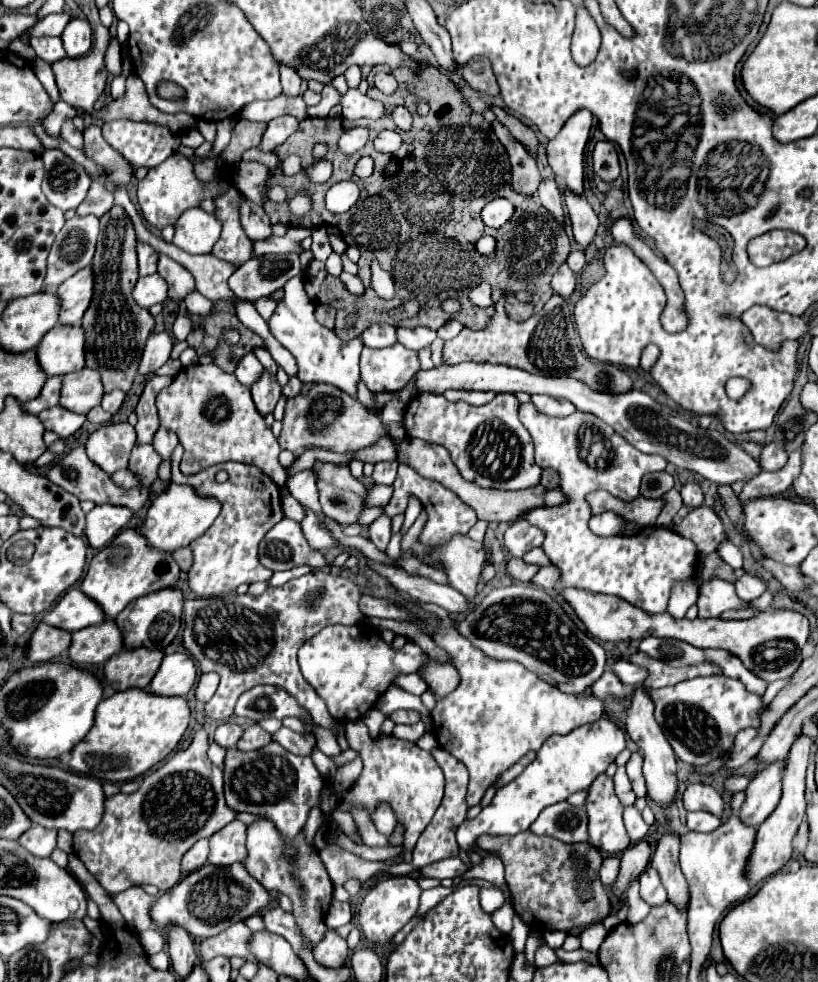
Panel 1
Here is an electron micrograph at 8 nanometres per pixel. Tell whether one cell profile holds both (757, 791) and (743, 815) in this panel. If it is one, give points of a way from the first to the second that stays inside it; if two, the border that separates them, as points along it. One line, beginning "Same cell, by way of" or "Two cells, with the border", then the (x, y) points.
Same cell, by way of (753, 804)

